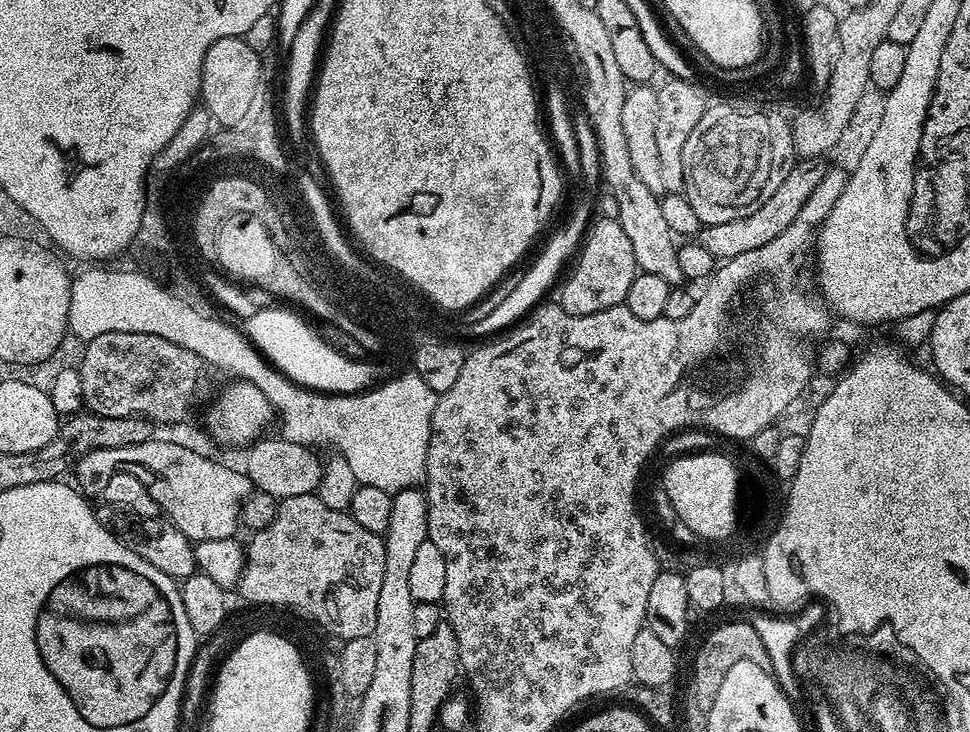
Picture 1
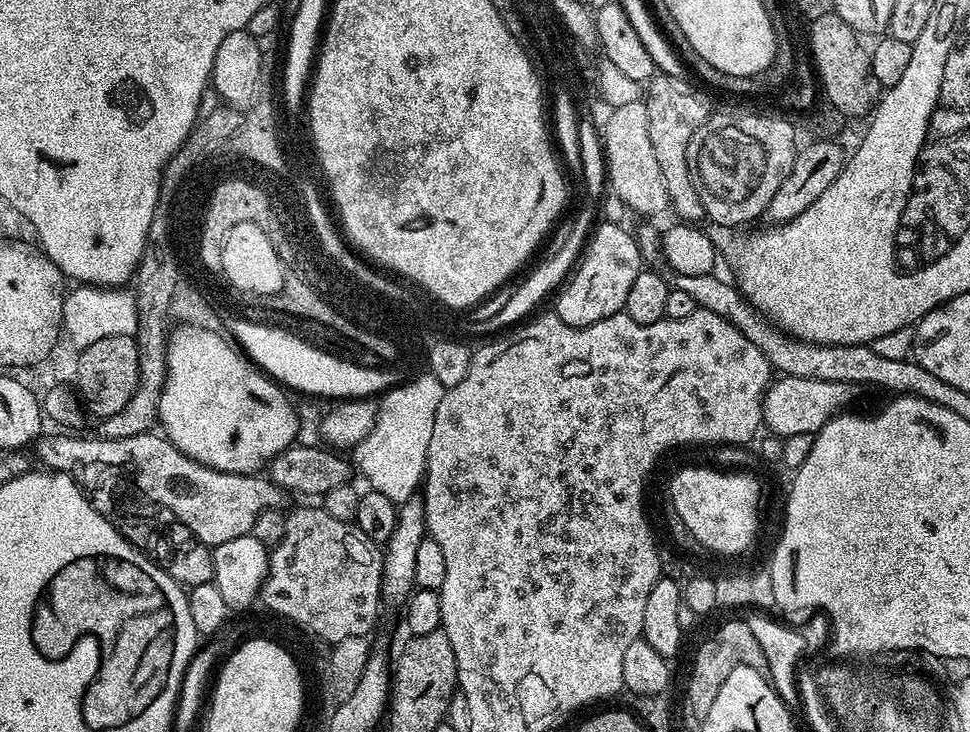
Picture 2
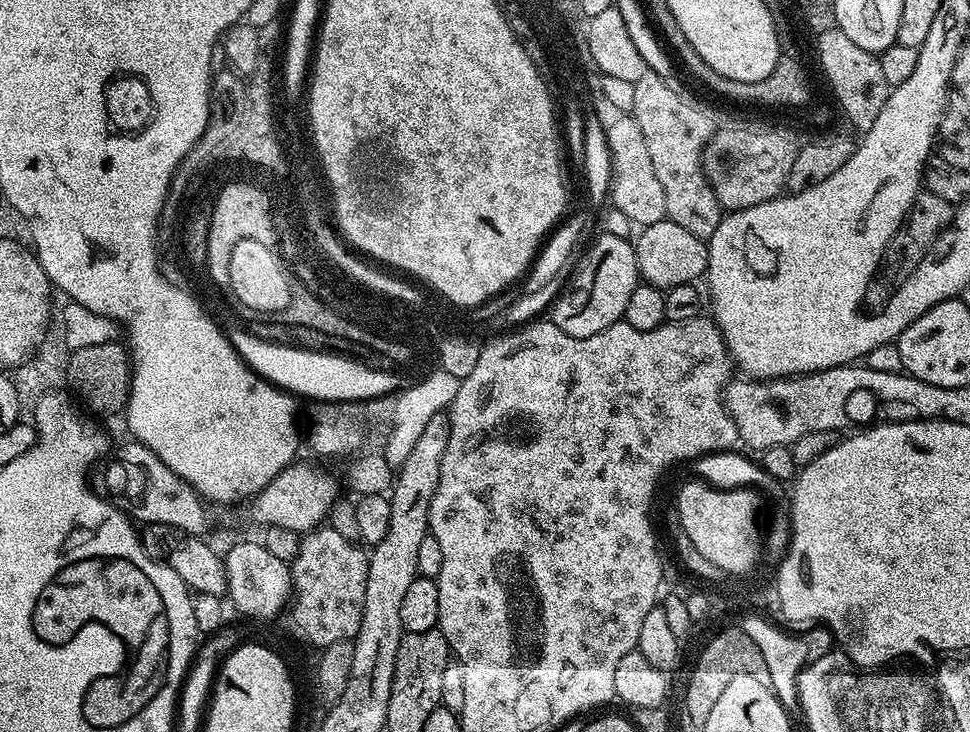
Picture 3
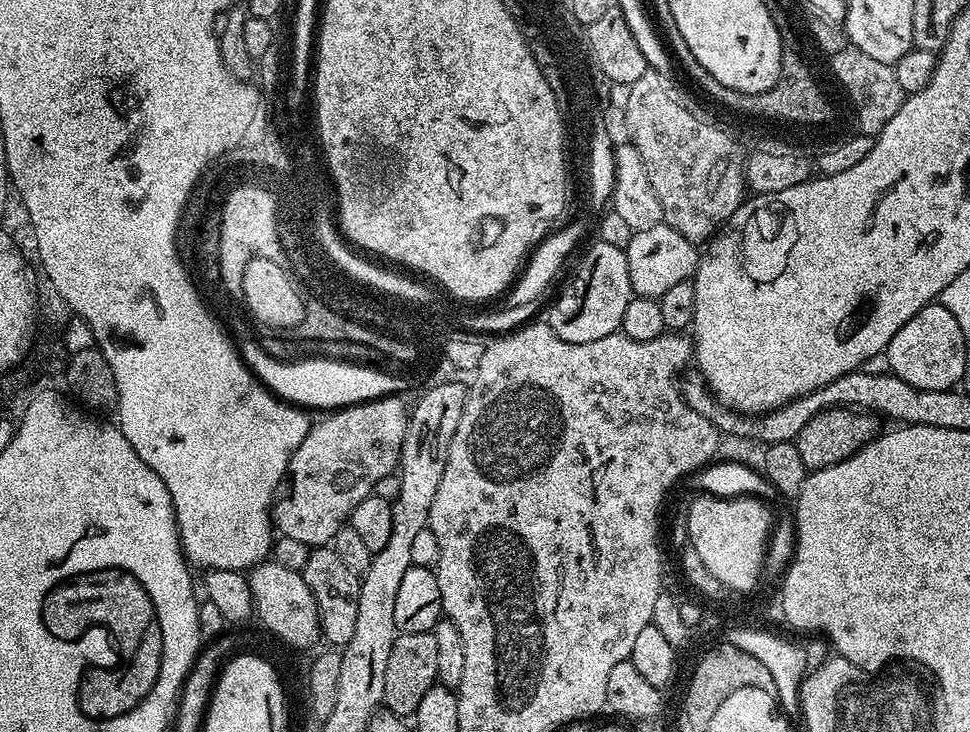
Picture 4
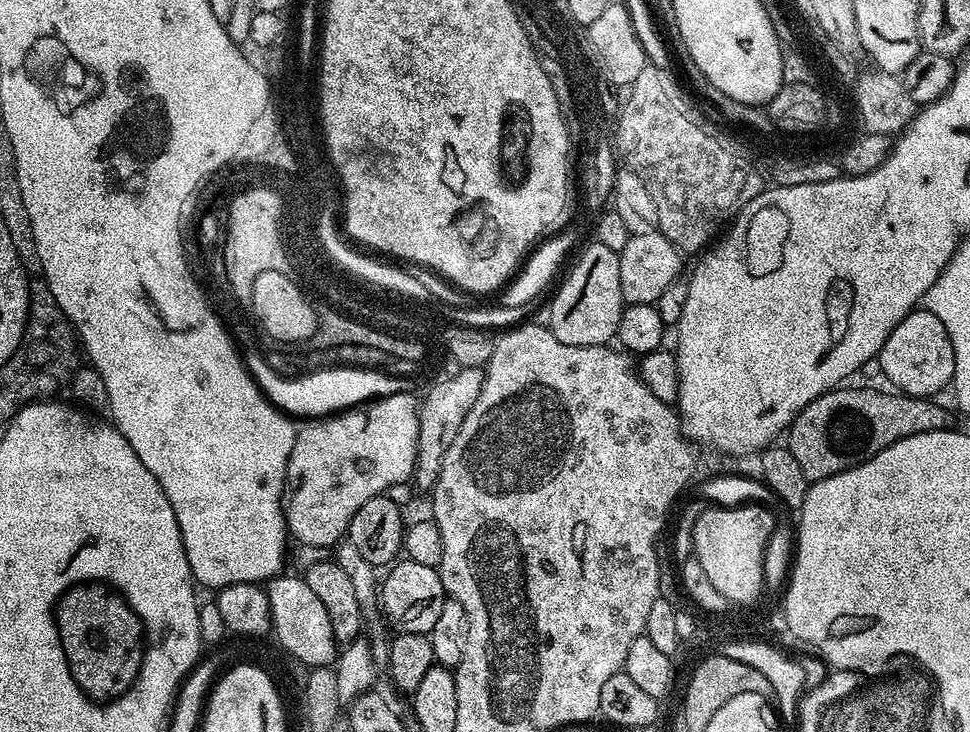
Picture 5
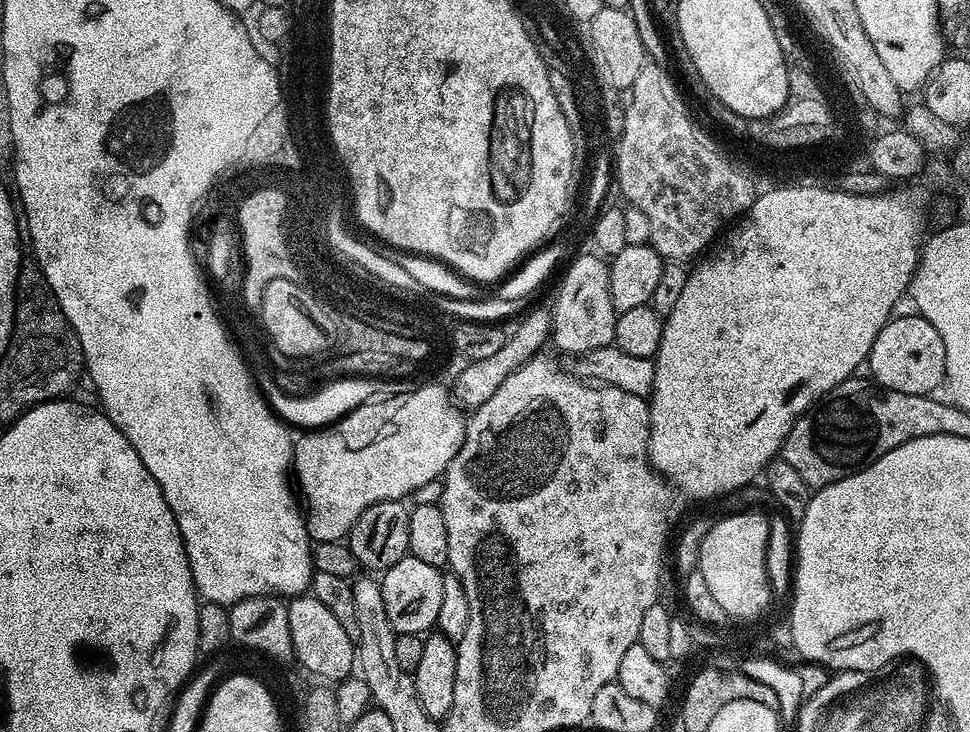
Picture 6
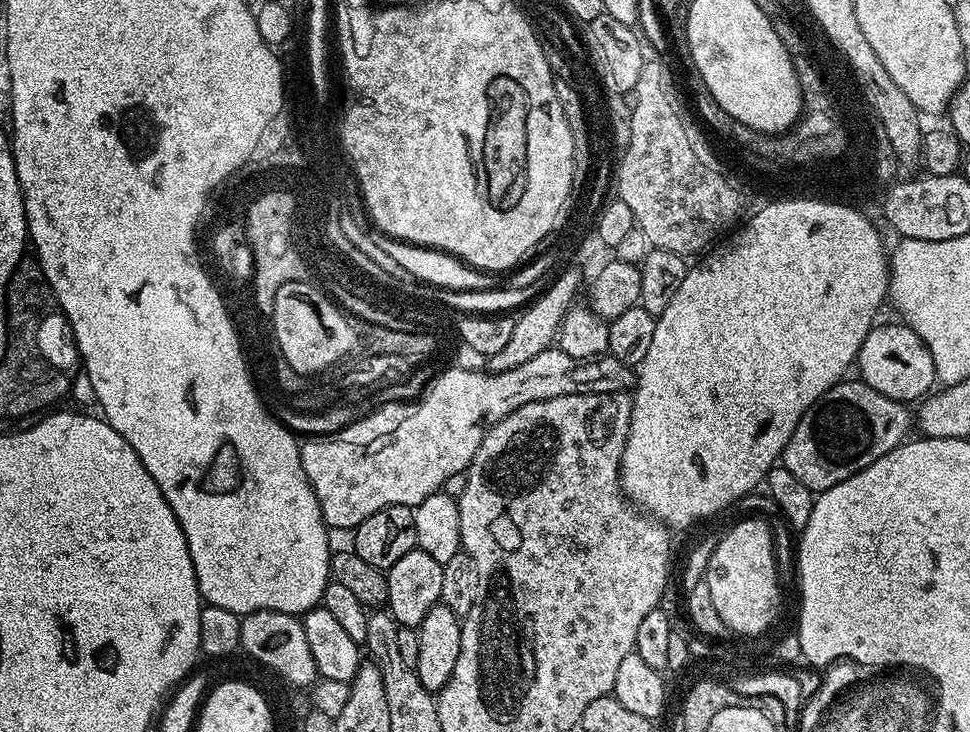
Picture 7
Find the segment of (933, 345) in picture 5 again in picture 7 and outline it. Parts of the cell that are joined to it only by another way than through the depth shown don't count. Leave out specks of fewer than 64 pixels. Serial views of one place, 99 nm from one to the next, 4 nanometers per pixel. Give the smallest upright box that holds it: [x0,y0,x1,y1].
[858,322,937,402]

